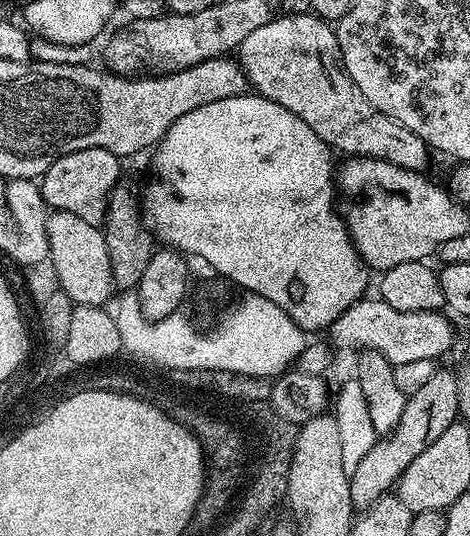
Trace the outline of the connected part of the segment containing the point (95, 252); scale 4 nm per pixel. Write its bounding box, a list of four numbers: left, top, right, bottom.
[46,210,116,307]

